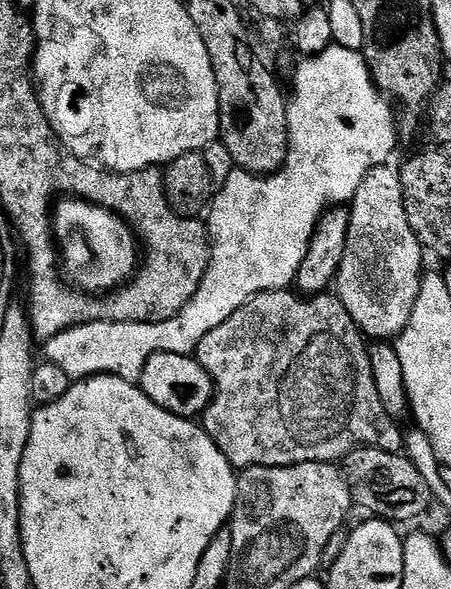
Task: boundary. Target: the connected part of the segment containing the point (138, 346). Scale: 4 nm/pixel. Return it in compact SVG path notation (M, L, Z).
M179 318L162 320L133 319L128 322L79 322L55 334L52 361L77 381L96 374L117 375L129 381L139 380L152 354L181 353L184 349L183 323Z

